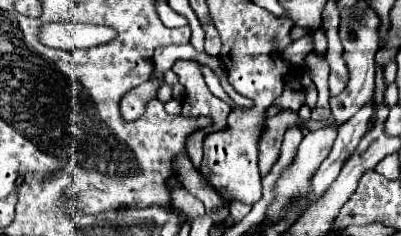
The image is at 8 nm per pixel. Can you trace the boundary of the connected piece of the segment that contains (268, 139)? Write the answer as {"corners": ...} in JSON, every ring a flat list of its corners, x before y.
{"corners":[[284,110,276,116,272,116,272,120,264,120,264,132,260,136,258,142,258,168,260,174,266,176,270,172,270,168,274,166,274,162,280,156,280,146,282,146,282,136,290,126,298,126,298,128,323,128,332,126,334,119,332,116,323,121,308,120,302,122,298,118,296,112,292,110]]}

